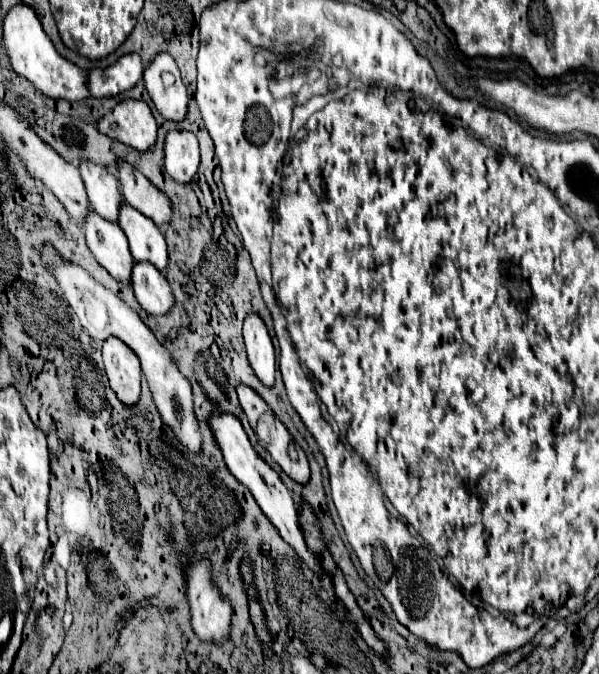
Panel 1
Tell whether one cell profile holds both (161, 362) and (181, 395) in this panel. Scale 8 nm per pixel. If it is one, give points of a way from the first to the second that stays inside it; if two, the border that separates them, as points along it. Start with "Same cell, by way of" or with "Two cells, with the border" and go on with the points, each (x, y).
Same cell, by way of (181, 389)

